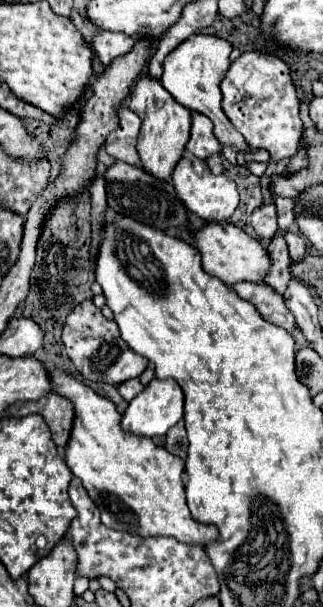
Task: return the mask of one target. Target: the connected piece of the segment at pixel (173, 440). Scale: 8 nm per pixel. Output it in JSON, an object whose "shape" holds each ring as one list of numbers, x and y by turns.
{"shape":[[178,421,168,433,166,433,166,451,186,459,186,451,188,451,188,439,186,439,186,429,184,429,184,421]]}

